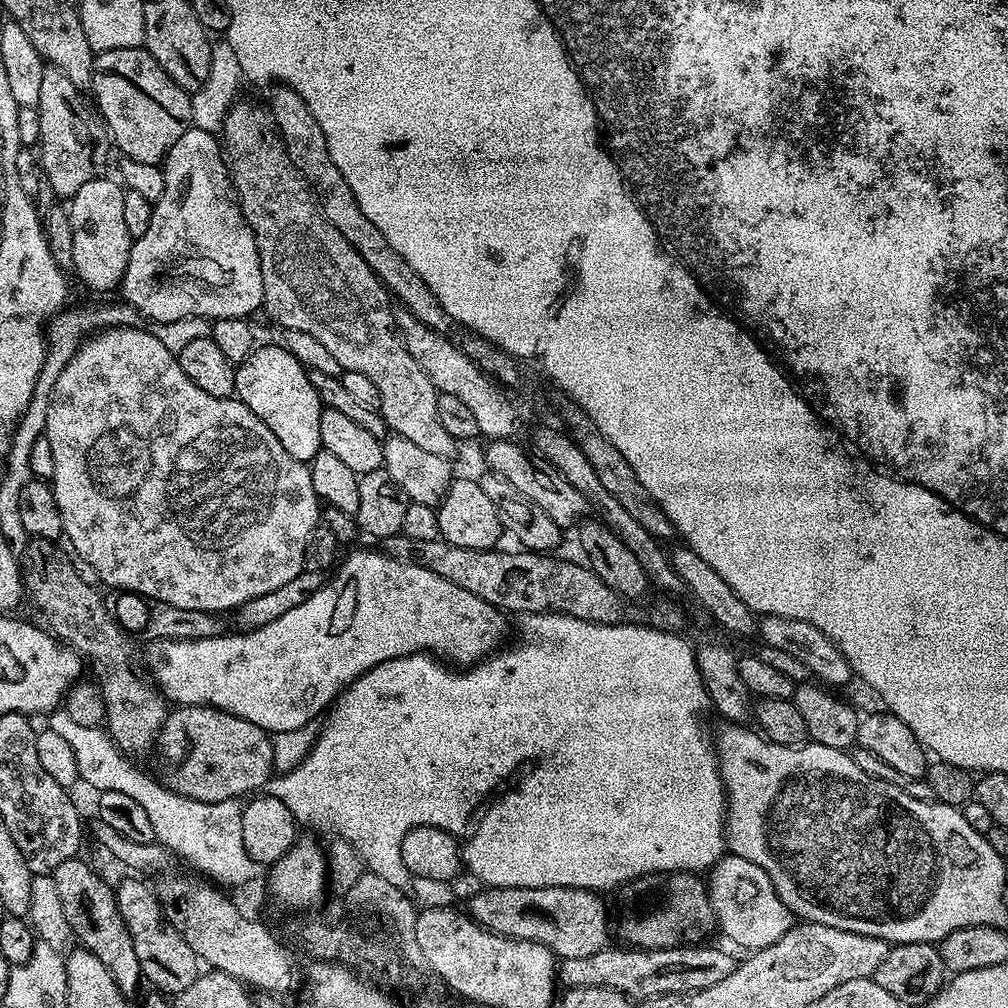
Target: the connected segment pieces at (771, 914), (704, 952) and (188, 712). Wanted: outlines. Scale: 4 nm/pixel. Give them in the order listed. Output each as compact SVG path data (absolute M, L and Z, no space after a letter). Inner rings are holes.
M725 854L717 864L712 865L710 875L706 883L719 931L724 931L734 943L748 948L744 950L770 946L794 926L793 912L784 905L782 898L778 898L766 870L754 866L754 862Z
M609 946L590 958L565 960L559 965L558 980L568 988L578 986L598 986L612 988L636 1002L653 1000L655 996L679 996L686 992L706 990L714 982L722 982L734 974L737 957L723 952L720 948L708 946L681 946L678 948L646 948L629 950L627 947Z
M204 704L173 707L154 748L168 767L167 787L198 802L240 800L263 789L274 772L269 733L246 718Z

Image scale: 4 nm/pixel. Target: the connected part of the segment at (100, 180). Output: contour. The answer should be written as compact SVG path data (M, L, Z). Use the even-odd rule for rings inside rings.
M101 174L86 182L67 205L72 231L72 268L77 278L96 292L108 292L123 285L133 241L124 220L122 198L126 189L119 179L107 180L106 177Z

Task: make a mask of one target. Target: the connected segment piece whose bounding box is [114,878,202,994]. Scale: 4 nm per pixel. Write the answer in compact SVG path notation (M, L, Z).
M124 879L114 891L122 922L126 922L126 930L130 930L130 942L134 942L134 954L138 954L141 977L147 983L149 980L151 987L157 992L181 992L186 990L186 986L194 986L197 976L202 972L201 961L197 960L194 950L190 950L186 938L182 938L182 934L178 934L178 930L174 930L174 926L166 918L159 896L140 880L143 879Z

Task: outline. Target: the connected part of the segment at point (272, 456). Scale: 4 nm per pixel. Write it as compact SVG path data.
M108 326L85 339L74 354L74 358L70 358L70 362L62 370L62 374L58 374L58 378L54 382L52 397L48 403L48 411L44 413L42 421L42 435L50 442L50 450L54 450L54 474L50 481L52 493L58 502L58 510L62 514L64 536L72 543L73 549L71 548L71 551L79 559L90 562L90 566L94 566L96 579L101 585L103 583L109 584L112 590L122 592L137 592L149 601L166 602L170 606L178 606L182 610L202 610L217 614L225 614L224 612L229 611L228 613L231 613L233 610L241 608L246 602L250 602L250 598L259 598L262 594L270 594L270 590L278 590L278 586L290 582L290 578L298 578L298 574L305 571L306 568L305 557L307 546L311 542L312 531L322 520L322 501L316 497L314 482L310 482L308 464L286 454L286 450L282 450L282 442L278 442L278 438L274 438L270 426L266 426L266 422L262 422L262 418L258 418L258 414L249 410L239 398L214 398L214 394L206 394L206 390L202 390L200 386L194 386L194 382L190 382L190 378L182 370L177 353L166 350L166 346L162 346L162 342L156 337L155 331L148 329L147 332L144 328L124 327Z

